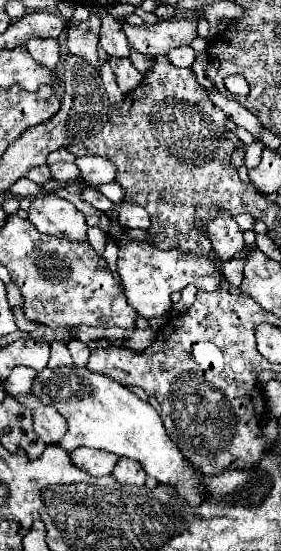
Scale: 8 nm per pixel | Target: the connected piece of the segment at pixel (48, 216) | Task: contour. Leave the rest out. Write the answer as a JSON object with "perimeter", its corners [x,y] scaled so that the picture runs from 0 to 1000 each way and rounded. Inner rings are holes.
{"perimeter":[[[142,350],[114,361],[100,397],[142,423],[199,426],[242,437],[306,437],[306,397],[299,390],[235,361],[192,350]]]}

